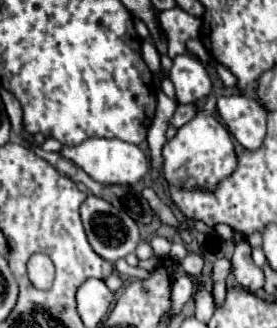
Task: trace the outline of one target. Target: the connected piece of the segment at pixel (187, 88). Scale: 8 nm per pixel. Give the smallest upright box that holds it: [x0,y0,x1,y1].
[169,54,211,104]

